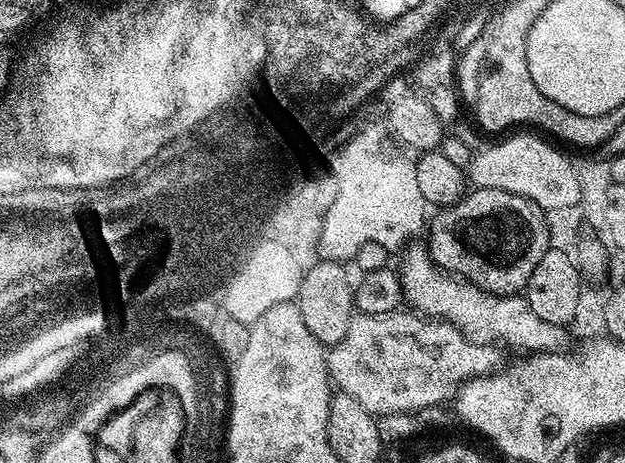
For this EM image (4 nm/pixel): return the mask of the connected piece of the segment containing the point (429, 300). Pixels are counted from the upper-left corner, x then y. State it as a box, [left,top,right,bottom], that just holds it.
[398,241,571,354]

